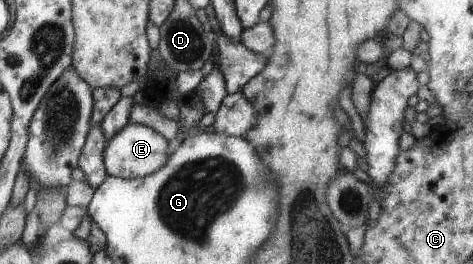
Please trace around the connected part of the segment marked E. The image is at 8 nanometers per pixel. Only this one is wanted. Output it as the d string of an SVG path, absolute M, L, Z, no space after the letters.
M127 123L117 134L113 134L103 148L103 166L106 174L122 179L141 178L165 164L167 139L148 126Z

